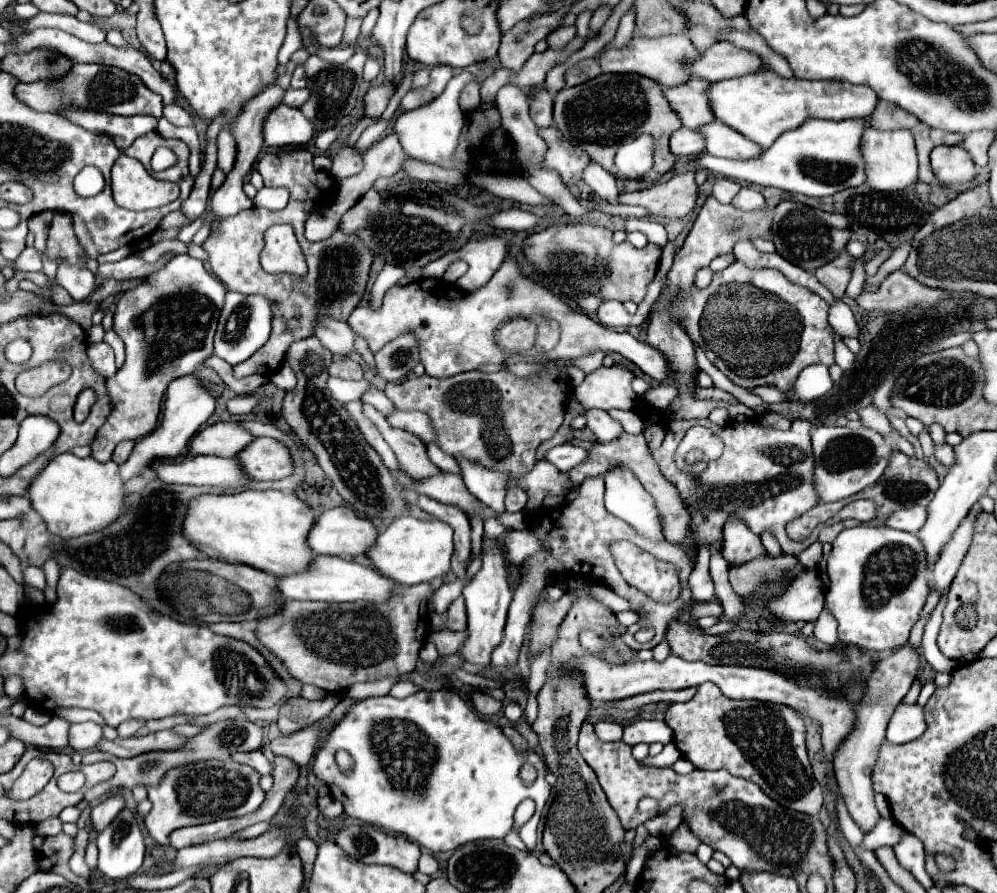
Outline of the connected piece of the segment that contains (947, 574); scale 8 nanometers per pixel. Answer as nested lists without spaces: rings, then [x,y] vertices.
[[[973,505],[971,511],[967,513],[967,517],[957,527],[957,531],[953,533],[951,541],[943,547],[943,551],[941,551],[939,559],[935,561],[935,565],[931,567],[929,587],[937,589],[939,593],[943,593],[951,585],[951,581],[953,581],[953,577],[955,577],[961,561],[963,561],[963,557],[967,555],[969,545],[973,541],[975,519],[977,519],[979,513],[981,513],[981,507],[979,505]]]

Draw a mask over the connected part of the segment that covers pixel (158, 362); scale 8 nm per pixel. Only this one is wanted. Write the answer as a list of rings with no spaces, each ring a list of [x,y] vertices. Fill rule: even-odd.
[[[175,255],[139,287],[119,295],[113,331],[123,339],[127,357],[115,377],[105,383],[111,413],[89,445],[93,459],[105,463],[119,441],[135,441],[155,429],[167,385],[181,375],[195,373],[213,353],[213,335],[225,293],[223,283],[211,277],[199,259]]]

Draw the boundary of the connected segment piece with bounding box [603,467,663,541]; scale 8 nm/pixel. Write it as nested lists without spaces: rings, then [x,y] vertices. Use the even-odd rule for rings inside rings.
[[[613,467],[603,475],[605,481],[605,507],[611,515],[627,521],[639,535],[649,539],[663,539],[661,519],[651,501],[651,495],[643,489],[639,479],[627,467]]]

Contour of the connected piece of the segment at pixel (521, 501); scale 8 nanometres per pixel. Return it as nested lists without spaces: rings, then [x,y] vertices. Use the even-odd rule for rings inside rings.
[[[509,485],[507,489],[507,497],[505,497],[505,509],[511,513],[523,511],[527,503],[527,495],[523,493],[523,489]]]

